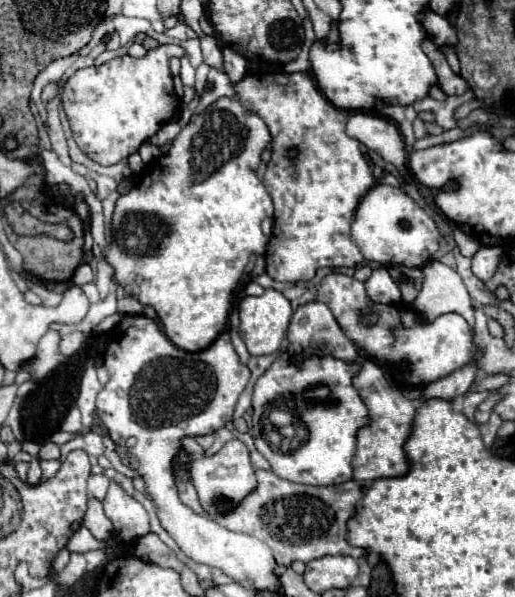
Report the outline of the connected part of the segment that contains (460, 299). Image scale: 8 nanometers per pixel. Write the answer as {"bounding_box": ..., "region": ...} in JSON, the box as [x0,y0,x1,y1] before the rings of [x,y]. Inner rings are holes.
{"bounding_box":[412,262,474,328],"region":[[[428,262],[424,268],[424,286],[412,308],[428,322],[442,314],[460,314],[474,328],[474,300],[464,286],[460,274],[442,262]]]}

